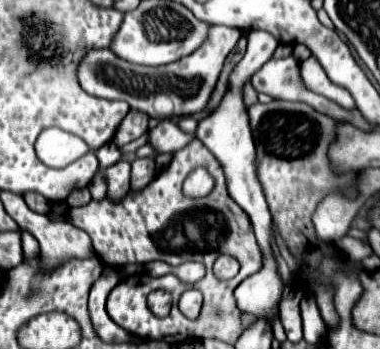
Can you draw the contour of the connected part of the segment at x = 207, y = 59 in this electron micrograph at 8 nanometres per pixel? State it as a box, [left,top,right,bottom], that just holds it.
[77,25,241,119]

